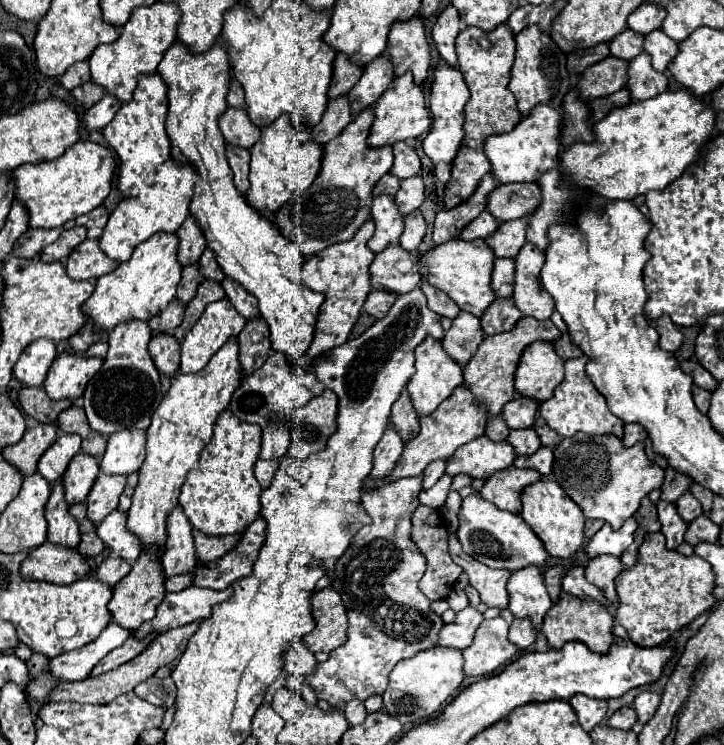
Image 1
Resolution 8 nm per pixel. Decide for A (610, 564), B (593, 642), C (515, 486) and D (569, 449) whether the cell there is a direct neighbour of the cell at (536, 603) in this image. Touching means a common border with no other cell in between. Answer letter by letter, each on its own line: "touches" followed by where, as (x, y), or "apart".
A: apart
B: touches (544, 616)
C: apart
D: apart

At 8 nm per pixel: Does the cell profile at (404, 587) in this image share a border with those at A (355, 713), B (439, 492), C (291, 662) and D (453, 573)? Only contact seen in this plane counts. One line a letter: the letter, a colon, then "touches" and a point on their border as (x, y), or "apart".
A: touches (352, 700)
B: touches (418, 497)
C: touches (313, 672)
D: touches (421, 554)

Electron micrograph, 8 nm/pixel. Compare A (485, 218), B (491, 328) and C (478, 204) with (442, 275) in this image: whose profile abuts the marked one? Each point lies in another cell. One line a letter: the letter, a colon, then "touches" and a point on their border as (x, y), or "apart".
A: touches (471, 240)
B: touches (487, 307)
C: touches (446, 240)

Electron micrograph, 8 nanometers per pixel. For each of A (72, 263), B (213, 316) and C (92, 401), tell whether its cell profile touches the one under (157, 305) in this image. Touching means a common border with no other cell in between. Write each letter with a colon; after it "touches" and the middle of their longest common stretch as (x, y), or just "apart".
A: touches (107, 273)
B: apart
C: touches (125, 323)

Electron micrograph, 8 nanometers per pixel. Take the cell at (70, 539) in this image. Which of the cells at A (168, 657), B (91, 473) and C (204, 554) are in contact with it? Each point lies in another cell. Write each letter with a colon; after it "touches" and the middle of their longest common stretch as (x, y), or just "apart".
A: apart
B: touches (62, 493)
C: apart

